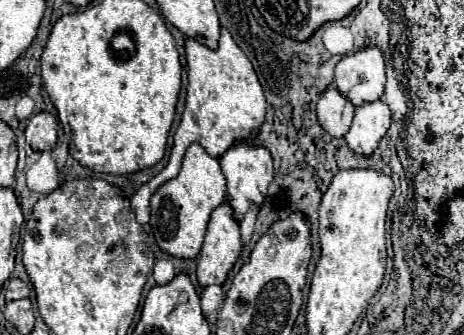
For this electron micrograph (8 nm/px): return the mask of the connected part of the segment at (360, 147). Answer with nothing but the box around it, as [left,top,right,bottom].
[344,100,390,154]

